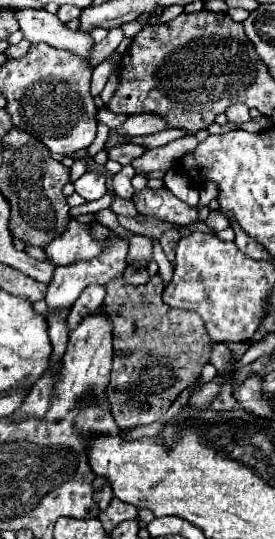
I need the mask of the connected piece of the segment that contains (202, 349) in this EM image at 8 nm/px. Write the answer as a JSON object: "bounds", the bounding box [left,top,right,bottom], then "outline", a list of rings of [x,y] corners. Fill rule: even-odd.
{"bounds":[103,275,211,431],"outline":[[[159,275],[153,277],[147,285],[131,285],[123,277],[119,277],[109,281],[105,289],[107,289],[107,297],[105,297],[103,311],[113,321],[113,347],[115,347],[111,381],[107,387],[107,401],[111,403],[111,415],[115,423],[125,431],[157,421],[179,397],[179,393],[185,391],[201,375],[203,365],[209,361],[211,337],[205,331],[203,319],[197,313],[173,309],[163,303],[161,297],[163,283]],[[139,403],[147,403],[149,409],[141,411]]]}

